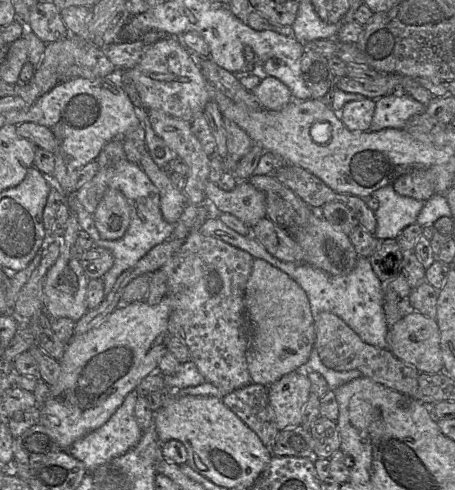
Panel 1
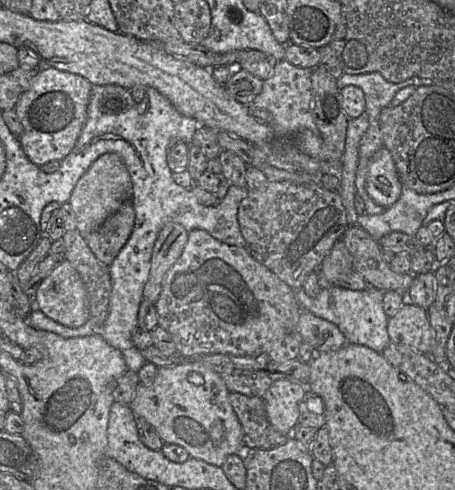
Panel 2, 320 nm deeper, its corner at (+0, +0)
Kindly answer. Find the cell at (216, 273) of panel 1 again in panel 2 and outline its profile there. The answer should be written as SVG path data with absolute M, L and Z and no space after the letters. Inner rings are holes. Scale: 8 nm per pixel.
M201 229L188 232L183 251L165 275L161 293L154 306L158 326L171 335L177 354L186 358L230 354L254 358L267 356L275 363L284 363L297 357L303 343L297 331L302 307L295 290L252 257L246 247L223 243Z

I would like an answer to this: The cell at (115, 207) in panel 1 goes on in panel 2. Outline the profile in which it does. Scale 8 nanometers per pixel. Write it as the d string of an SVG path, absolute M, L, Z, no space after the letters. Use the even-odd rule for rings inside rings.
M112 152L102 154L79 179L70 197L69 204L76 216L76 230L86 239L131 197L132 181L122 158Z

